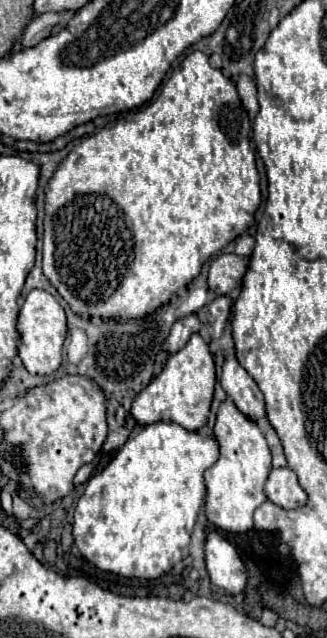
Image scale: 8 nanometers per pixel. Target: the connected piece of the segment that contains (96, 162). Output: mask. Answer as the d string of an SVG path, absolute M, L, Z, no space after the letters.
M192 51L180 63L178 69L172 71L172 77L162 87L160 95L146 105L144 109L126 113L126 119L118 119L112 125L106 125L102 131L84 137L70 155L58 165L52 179L44 191L44 275L56 287L56 291L64 297L64 301L78 315L98 315L98 317L144 317L146 313L164 305L178 287L190 283L200 275L202 263L224 249L232 239L244 233L254 221L254 213L260 207L260 179L256 171L256 157L250 149L250 119L240 101L236 85L232 79L224 77L220 69L210 65L210 57L202 51Z

